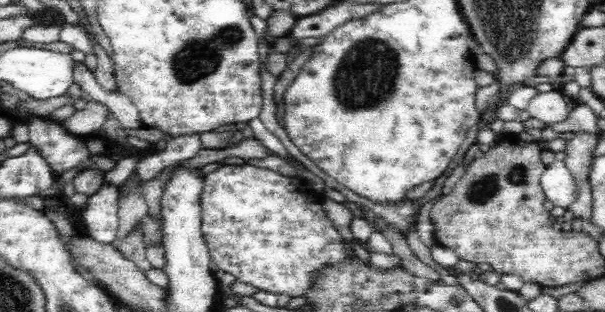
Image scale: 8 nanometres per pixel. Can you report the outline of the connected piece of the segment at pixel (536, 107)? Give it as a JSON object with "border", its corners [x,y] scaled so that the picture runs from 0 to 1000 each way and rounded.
{"border":[[[924,282],[889,295],[889,304],[876,321],[871,356],[876,378],[899,397],[926,394],[937,375],[937,337]]]}

